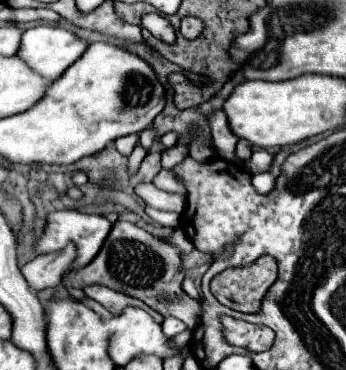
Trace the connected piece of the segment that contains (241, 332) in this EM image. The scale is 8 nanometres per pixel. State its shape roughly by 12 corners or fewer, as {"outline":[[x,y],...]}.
{"outline":[[222,317],[224,337],[252,352],[271,348],[275,333]]}

